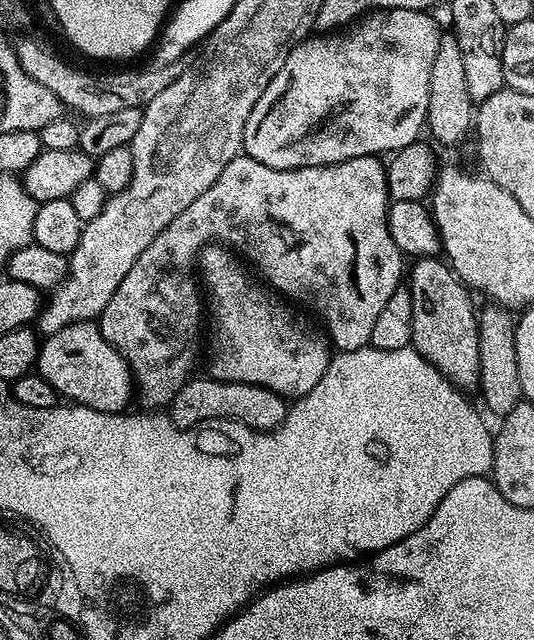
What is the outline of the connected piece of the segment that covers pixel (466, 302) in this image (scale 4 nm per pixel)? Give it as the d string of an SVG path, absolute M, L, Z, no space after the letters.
M419 257L410 264L413 333L411 346L460 389L479 385L479 316L472 292L439 257Z

